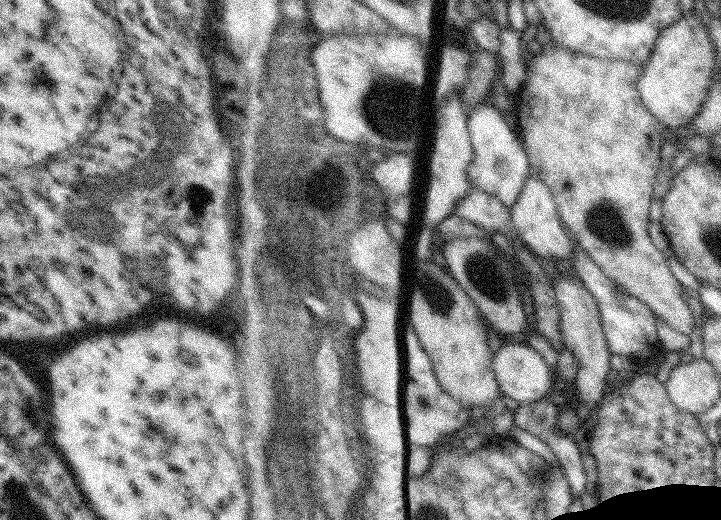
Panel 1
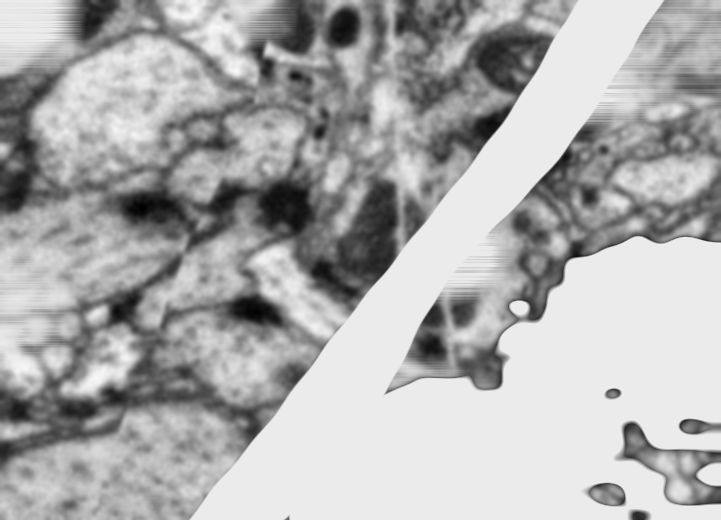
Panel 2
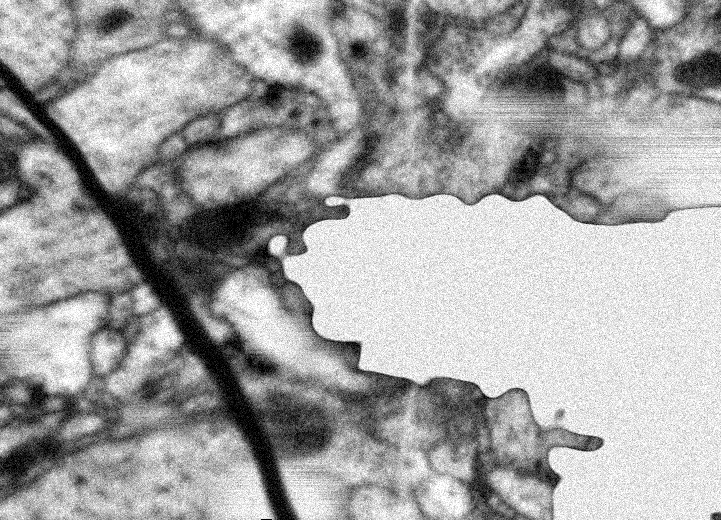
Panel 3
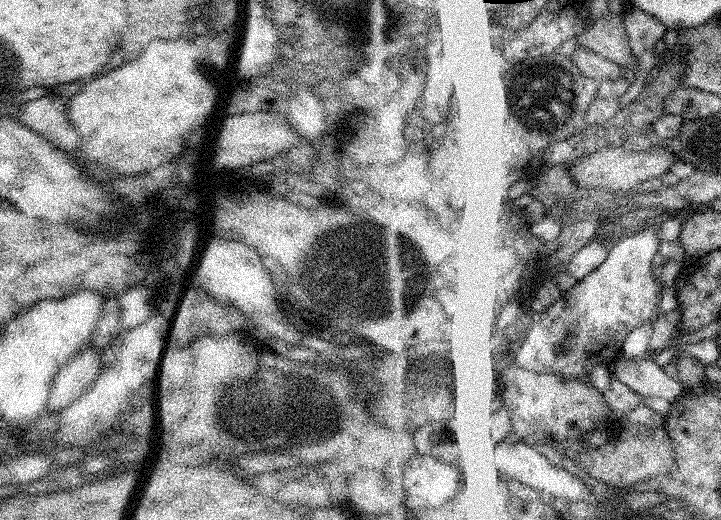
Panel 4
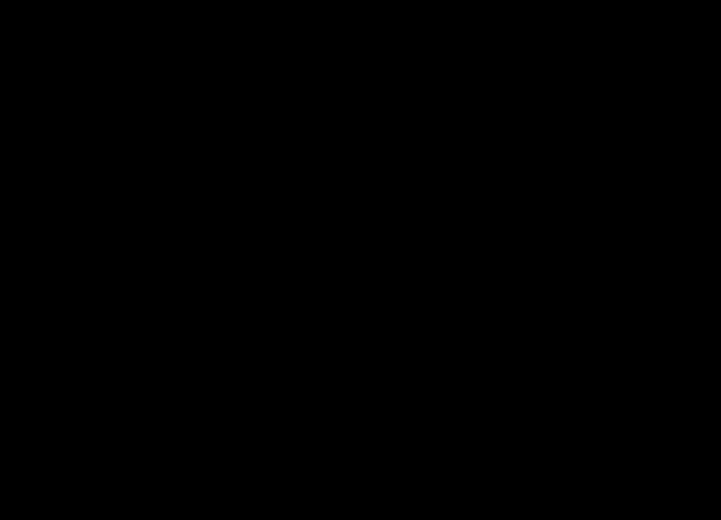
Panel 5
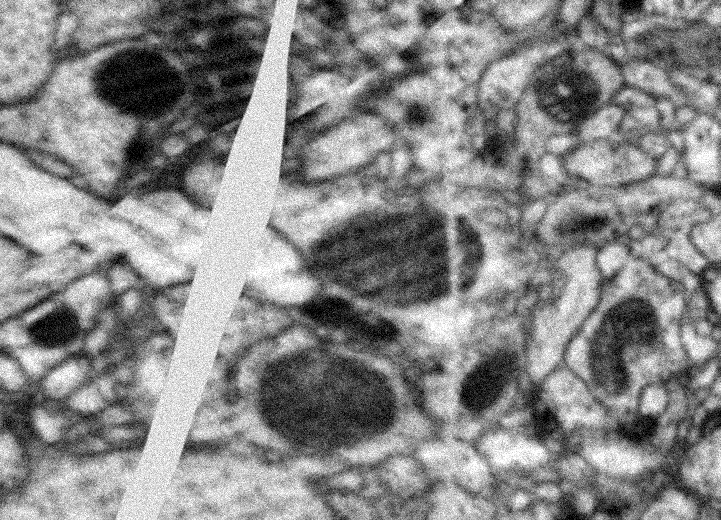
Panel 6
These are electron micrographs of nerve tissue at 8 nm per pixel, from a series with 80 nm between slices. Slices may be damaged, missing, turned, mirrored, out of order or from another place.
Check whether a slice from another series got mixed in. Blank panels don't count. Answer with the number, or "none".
1

